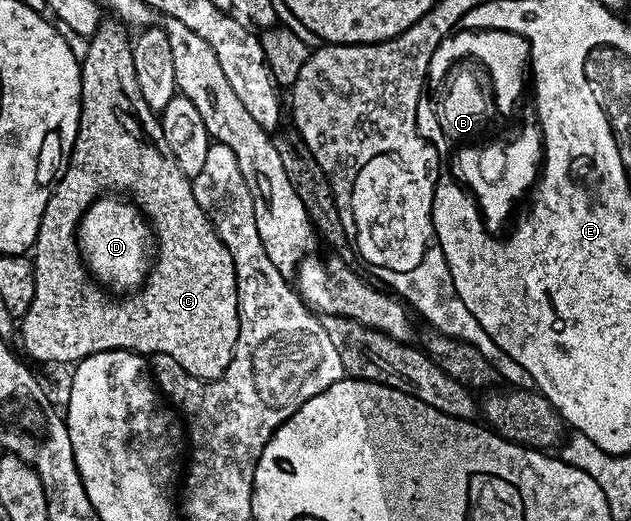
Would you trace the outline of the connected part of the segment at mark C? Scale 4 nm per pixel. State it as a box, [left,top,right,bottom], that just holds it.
[18,18,240,381]

